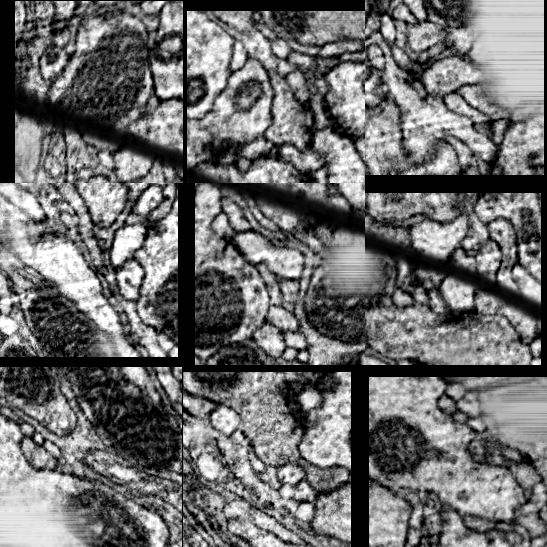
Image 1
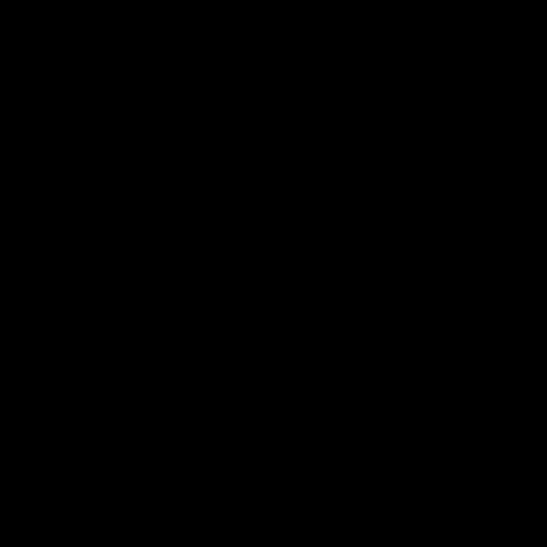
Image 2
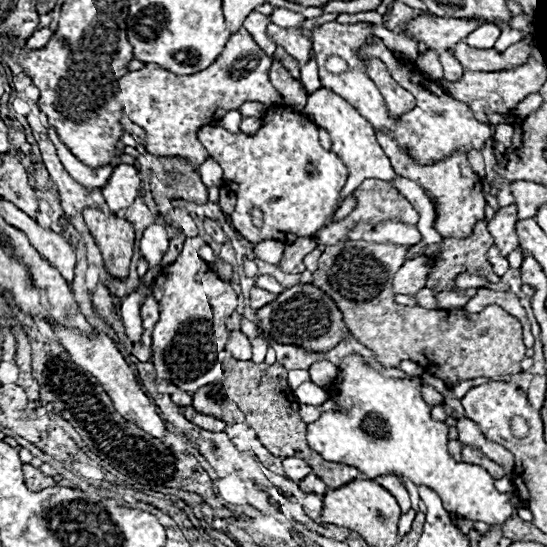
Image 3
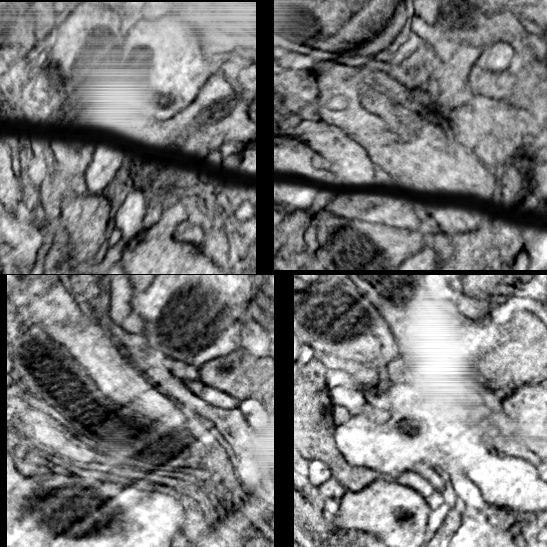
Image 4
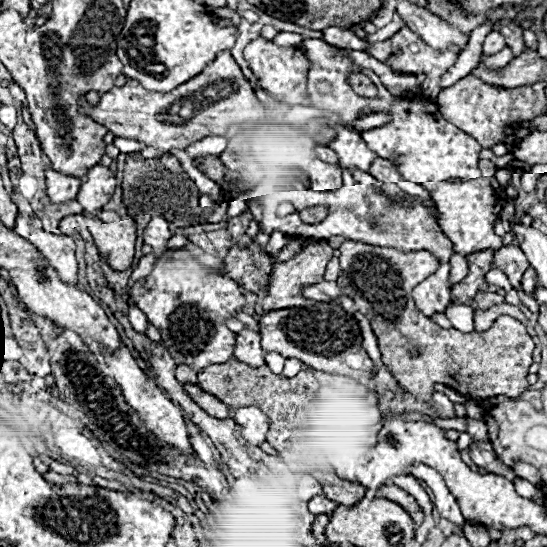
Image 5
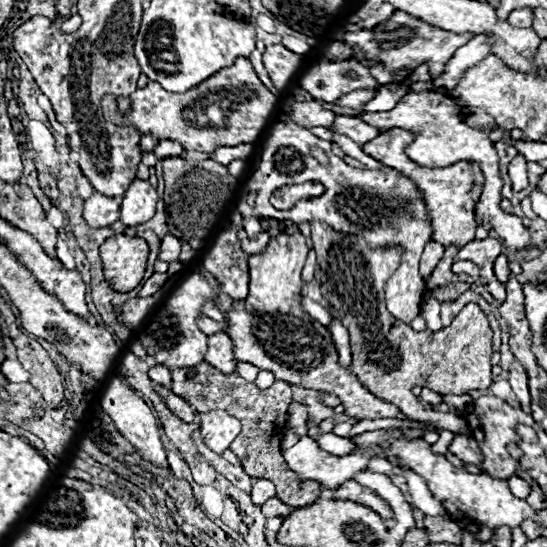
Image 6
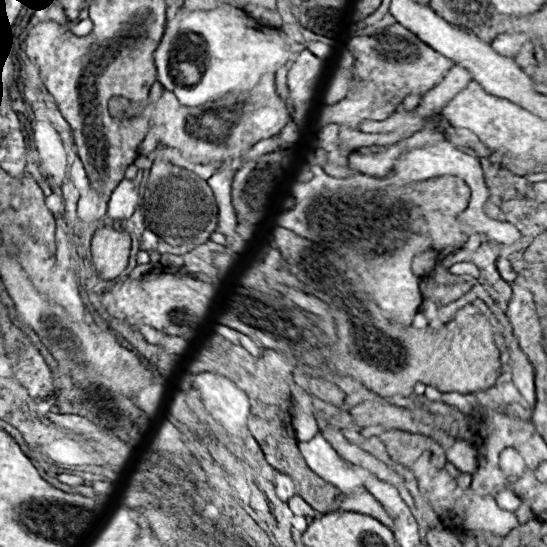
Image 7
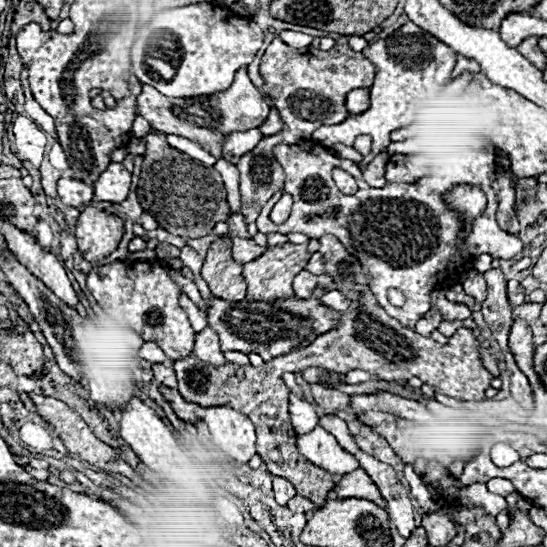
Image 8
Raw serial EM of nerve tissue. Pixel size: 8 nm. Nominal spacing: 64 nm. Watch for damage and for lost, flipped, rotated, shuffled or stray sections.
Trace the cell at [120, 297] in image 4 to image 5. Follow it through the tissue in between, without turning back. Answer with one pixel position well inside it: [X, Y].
[139, 320]

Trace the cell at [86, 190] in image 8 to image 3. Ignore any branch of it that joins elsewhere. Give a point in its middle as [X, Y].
[89, 177]

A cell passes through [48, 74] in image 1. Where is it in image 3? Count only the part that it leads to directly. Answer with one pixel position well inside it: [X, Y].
[39, 40]

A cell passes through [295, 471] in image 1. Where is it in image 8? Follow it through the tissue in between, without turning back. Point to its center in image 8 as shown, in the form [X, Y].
[284, 492]

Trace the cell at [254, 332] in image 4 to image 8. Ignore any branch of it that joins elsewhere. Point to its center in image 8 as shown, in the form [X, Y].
[207, 346]

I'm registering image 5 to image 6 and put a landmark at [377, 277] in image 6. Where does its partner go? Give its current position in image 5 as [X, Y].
[401, 282]

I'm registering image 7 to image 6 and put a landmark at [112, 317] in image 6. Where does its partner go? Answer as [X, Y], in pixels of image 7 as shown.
[105, 305]

